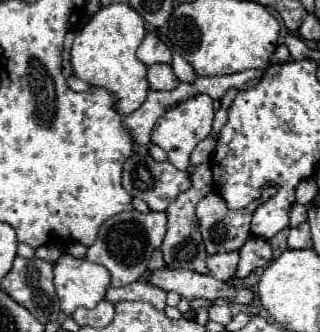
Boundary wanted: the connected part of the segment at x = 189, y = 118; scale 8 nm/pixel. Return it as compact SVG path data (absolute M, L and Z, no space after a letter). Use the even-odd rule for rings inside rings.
M196 95L180 105L176 105L174 109L166 111L160 119L158 125L152 131L152 143L162 147L168 155L168 161L180 169L186 171L190 167L190 153L194 151L194 147L206 139L212 131L212 119L214 119L214 101L208 95Z

